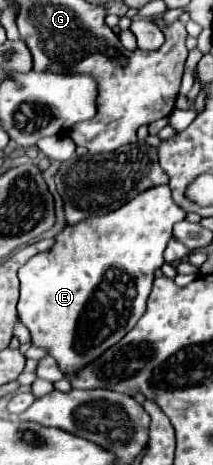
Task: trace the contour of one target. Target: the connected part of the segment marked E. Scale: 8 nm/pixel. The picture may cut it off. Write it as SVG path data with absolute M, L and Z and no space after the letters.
M155 186L137 194L127 206L121 206L115 212L67 226L55 236L51 250L37 254L19 270L21 298L17 310L21 322L31 332L31 342L47 348L63 372L75 372L87 366L107 348L117 344L145 314L153 274L163 266L163 252L173 236L173 226L185 220L185 214L187 212L171 198L169 186Z

